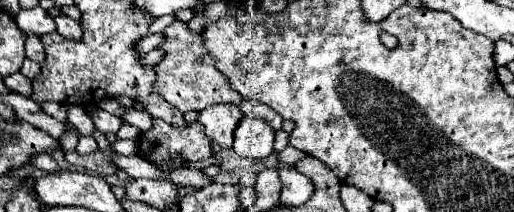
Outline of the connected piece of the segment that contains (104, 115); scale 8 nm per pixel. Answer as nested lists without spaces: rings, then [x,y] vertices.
[[[96,110],[94,116],[92,116],[92,122],[96,124],[96,128],[98,128],[102,134],[108,134],[108,132],[116,134],[118,128],[124,124],[122,118],[118,118],[118,116],[110,114],[110,112],[104,112],[104,110]]]

